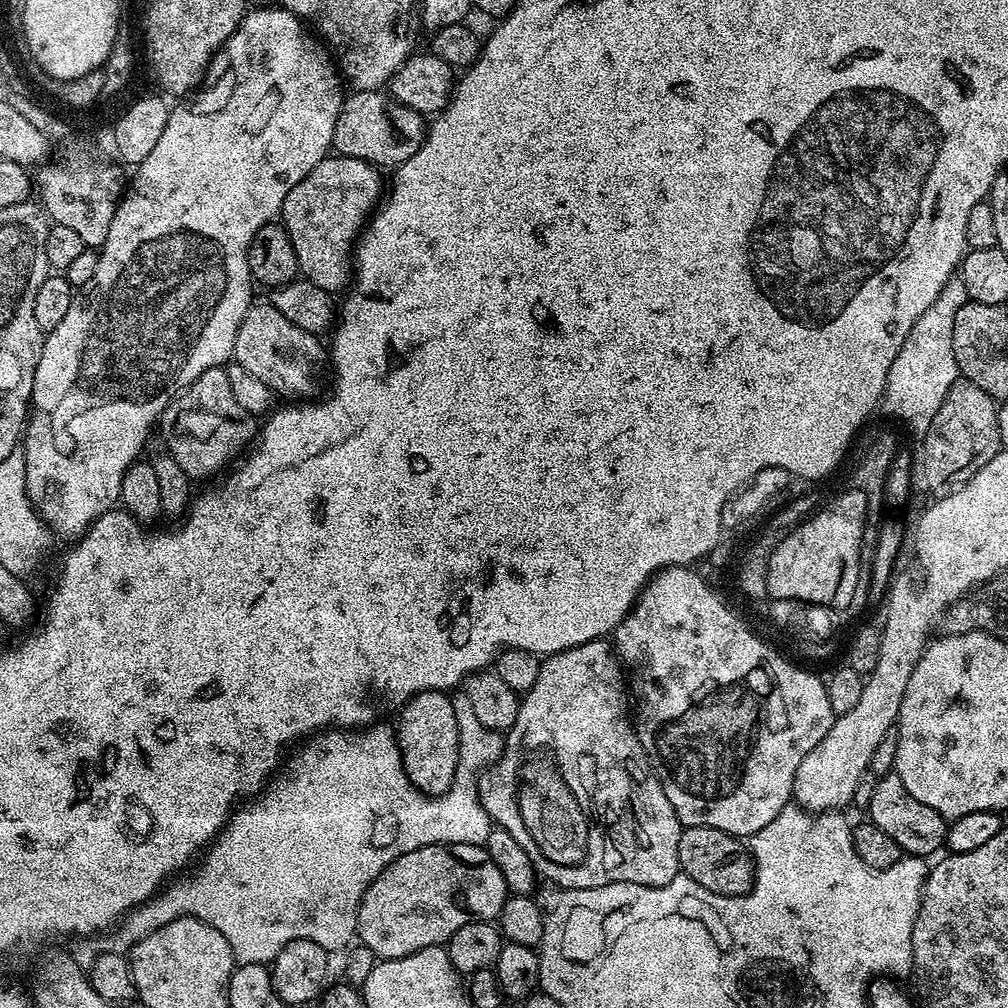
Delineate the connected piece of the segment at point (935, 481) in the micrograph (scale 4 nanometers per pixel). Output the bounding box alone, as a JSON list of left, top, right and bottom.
[923,378,1002,497]

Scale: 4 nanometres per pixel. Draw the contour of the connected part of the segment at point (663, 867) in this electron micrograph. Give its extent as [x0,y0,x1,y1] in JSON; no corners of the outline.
[478,639,682,889]

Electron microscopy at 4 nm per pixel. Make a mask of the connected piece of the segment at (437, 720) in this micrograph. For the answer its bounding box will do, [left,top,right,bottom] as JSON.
[398,692,460,798]

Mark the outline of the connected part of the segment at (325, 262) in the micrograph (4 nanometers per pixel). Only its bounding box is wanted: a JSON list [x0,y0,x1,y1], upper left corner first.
[279,154,382,294]

